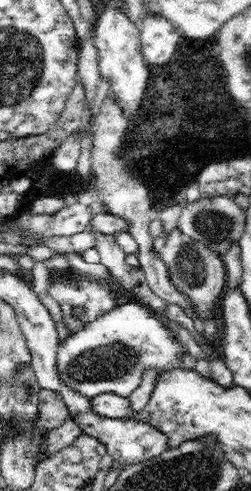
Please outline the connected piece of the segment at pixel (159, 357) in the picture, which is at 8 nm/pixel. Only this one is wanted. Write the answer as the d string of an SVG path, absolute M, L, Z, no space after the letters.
M126 300L96 321L70 333L59 345L56 367L61 382L85 398L109 392L128 398L141 385L146 369L160 374L168 368L180 367L186 354L184 345L148 308Z

